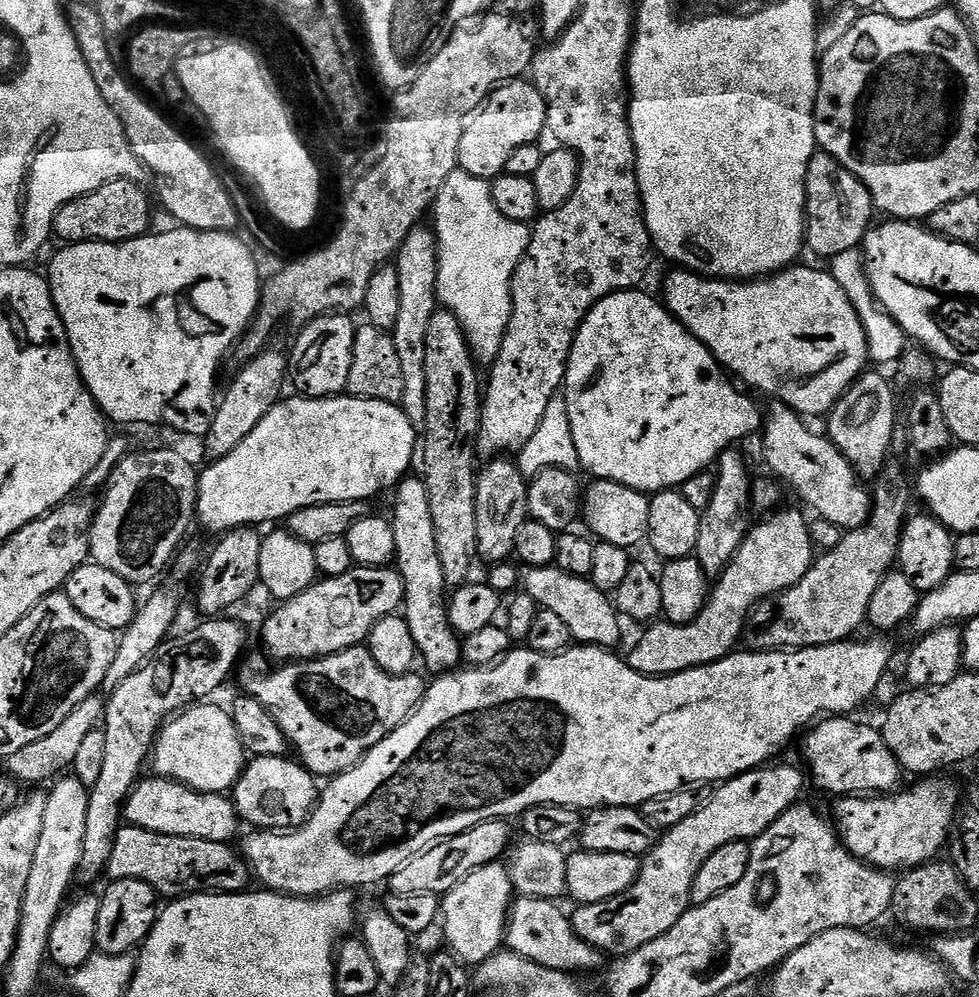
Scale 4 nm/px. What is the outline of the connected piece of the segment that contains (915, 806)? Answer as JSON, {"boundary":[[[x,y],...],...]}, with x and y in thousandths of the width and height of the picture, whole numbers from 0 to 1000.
{"boundary":[[[940,780],[933,790],[924,789],[910,796],[855,801],[852,829],[859,844],[876,862],[900,873],[926,873],[955,864],[960,850],[969,846],[983,806],[980,792],[970,783],[960,781],[964,780]]]}

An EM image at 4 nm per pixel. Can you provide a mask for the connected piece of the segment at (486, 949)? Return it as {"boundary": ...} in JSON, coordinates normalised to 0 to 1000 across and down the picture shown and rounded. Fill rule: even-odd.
{"boundary":[[[514,866],[497,867],[484,877],[476,877],[468,889],[451,899],[451,926],[457,950],[463,959],[475,969],[489,969],[498,964],[517,947],[519,921],[525,906],[523,876]]]}

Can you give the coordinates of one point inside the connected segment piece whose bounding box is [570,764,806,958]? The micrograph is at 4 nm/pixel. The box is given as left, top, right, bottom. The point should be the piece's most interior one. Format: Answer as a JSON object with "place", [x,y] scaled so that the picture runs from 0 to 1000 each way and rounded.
{"place":[759,810]}

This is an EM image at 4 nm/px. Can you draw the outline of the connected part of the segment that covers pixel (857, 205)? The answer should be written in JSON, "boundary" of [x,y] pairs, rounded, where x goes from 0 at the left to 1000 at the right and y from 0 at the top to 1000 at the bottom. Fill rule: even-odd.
{"boundary":[[[840,151],[827,158],[827,166],[823,171],[823,249],[834,257],[847,257],[853,259],[862,257],[864,251],[877,250],[882,246],[883,238],[889,232],[892,224],[893,210],[891,197],[885,187],[868,171],[864,171],[856,161]]]}

